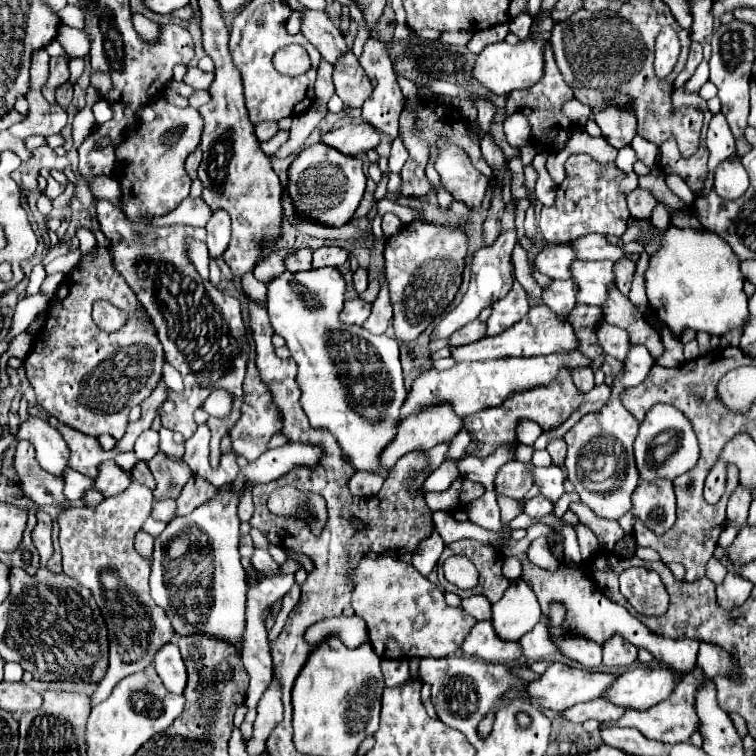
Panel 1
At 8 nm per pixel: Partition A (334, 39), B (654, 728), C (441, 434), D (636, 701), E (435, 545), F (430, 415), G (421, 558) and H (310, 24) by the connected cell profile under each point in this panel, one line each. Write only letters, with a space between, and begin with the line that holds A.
A H
B
C F
D
E G

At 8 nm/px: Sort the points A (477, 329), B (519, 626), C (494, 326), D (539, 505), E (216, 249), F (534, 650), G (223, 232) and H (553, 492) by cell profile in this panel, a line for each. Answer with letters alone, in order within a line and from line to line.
A
B
C
D
E G
F
H

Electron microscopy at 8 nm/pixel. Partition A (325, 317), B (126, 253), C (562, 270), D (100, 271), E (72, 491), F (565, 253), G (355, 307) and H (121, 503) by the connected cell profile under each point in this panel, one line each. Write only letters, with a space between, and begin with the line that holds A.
A
B
C F
D
E
G
H

